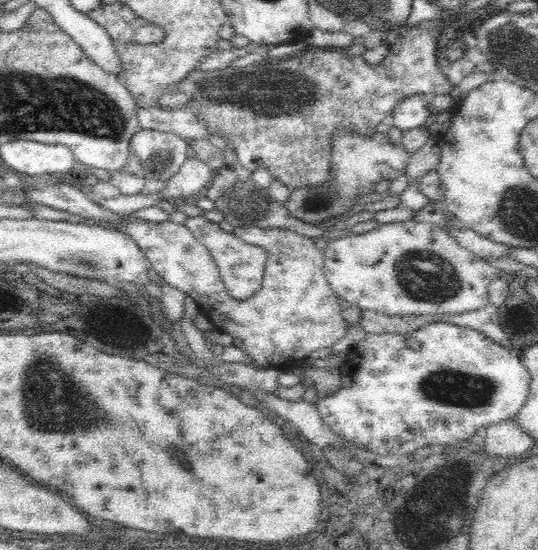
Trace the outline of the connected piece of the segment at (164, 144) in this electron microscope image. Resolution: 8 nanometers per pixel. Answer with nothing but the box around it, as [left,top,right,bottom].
[129,128,188,181]

